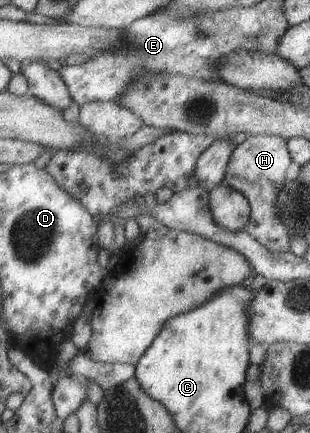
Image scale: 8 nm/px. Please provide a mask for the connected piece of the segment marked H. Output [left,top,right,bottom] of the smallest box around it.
[223,134,292,253]

